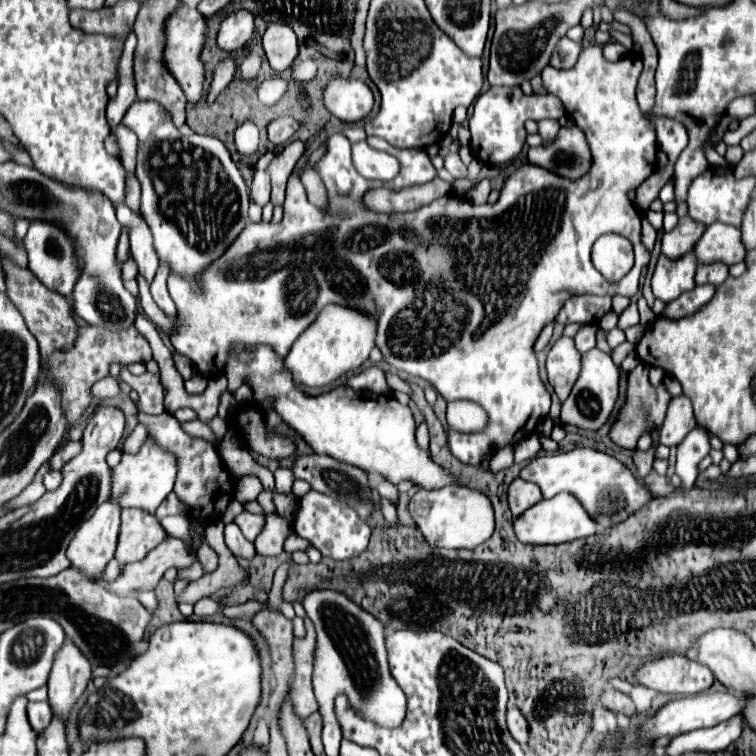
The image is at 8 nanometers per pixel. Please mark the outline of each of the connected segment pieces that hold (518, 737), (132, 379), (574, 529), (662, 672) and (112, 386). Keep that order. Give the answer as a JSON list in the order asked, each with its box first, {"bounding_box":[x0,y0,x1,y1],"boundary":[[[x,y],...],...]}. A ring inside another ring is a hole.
[{"bounding_box":[506,708,529,748],"boundary":[[[509,708],[506,714],[507,727],[512,737],[526,748],[529,740],[529,726],[525,722],[525,718],[521,716],[519,708]]]},{"bounding_box":[119,364,165,414],"boundary":[[[121,364],[119,376],[125,382],[129,382],[131,388],[137,390],[137,394],[139,394],[139,402],[137,402],[139,414],[161,414],[163,412],[165,388],[159,380],[159,372],[145,372],[143,376],[133,376],[127,370],[127,364]]]},{"bounding_box":[515,492,599,544],"boundary":[[[561,492],[549,500],[541,500],[533,508],[525,510],[515,520],[515,534],[525,544],[561,544],[577,538],[587,538],[599,532],[599,524],[589,516],[581,502],[569,492]]]},{"bounding_box":[635,656,715,696],"boundary":[[[685,656],[647,662],[645,666],[641,666],[641,670],[637,670],[635,676],[643,686],[651,690],[681,696],[705,692],[715,682],[715,676],[709,668]]]},{"bounding_box":[91,376,119,400],"boundary":[[[107,376],[107,378],[103,378],[103,380],[99,380],[99,382],[93,384],[91,396],[99,400],[99,398],[105,398],[105,396],[115,396],[117,392],[119,392],[117,382],[115,382],[111,376]]]}]

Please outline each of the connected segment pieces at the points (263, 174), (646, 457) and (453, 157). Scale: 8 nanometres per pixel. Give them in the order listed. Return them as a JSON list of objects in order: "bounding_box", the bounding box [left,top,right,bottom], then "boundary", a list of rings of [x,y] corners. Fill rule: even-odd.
[{"bounding_box":[251,170,271,206],"boundary":[[[257,170],[251,186],[251,196],[259,206],[265,206],[269,202],[269,194],[271,194],[271,176],[267,170]]]},{"bounding_box":[633,450,655,480],"boundary":[[[649,450],[649,452],[635,452],[633,454],[633,462],[637,466],[637,476],[641,480],[645,480],[651,472],[651,464],[653,464],[653,458],[655,458],[655,452]]]},{"bounding_box":[443,152,467,178],"boundary":[[[449,152],[449,154],[445,154],[443,160],[445,160],[445,170],[447,170],[453,178],[465,178],[465,174],[467,174],[467,166],[461,162],[459,154]]]}]

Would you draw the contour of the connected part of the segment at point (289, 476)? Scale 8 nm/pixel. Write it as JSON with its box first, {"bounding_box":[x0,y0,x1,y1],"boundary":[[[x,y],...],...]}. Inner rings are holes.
{"bounding_box":[275,468,293,492],"boundary":[[[277,468],[275,472],[275,490],[277,492],[291,492],[291,486],[293,486],[293,472],[289,472],[289,468]]]}

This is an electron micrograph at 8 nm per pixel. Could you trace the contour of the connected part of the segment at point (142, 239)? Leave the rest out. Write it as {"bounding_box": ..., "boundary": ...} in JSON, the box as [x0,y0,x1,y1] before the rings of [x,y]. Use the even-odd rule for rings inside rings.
{"bounding_box":[117,204,159,284],"boundary":[[[119,204],[117,206],[117,220],[123,224],[123,228],[129,230],[131,256],[137,260],[141,276],[147,280],[147,284],[151,284],[159,264],[157,264],[157,256],[153,256],[151,232],[149,232],[147,224],[143,222],[143,216],[133,212],[125,204]]]}

